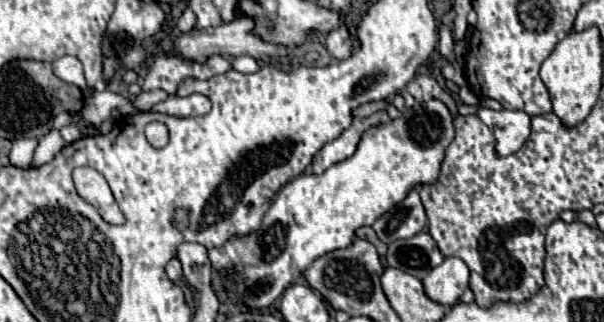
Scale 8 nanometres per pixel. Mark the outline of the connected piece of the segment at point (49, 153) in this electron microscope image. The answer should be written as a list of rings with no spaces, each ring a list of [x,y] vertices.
[[[52,130],[50,134],[46,134],[46,136],[40,140],[40,144],[38,144],[36,152],[34,152],[34,164],[36,164],[36,166],[42,166],[42,164],[50,162],[64,146],[66,146],[66,142],[62,140],[60,132],[58,132],[58,130]]]

